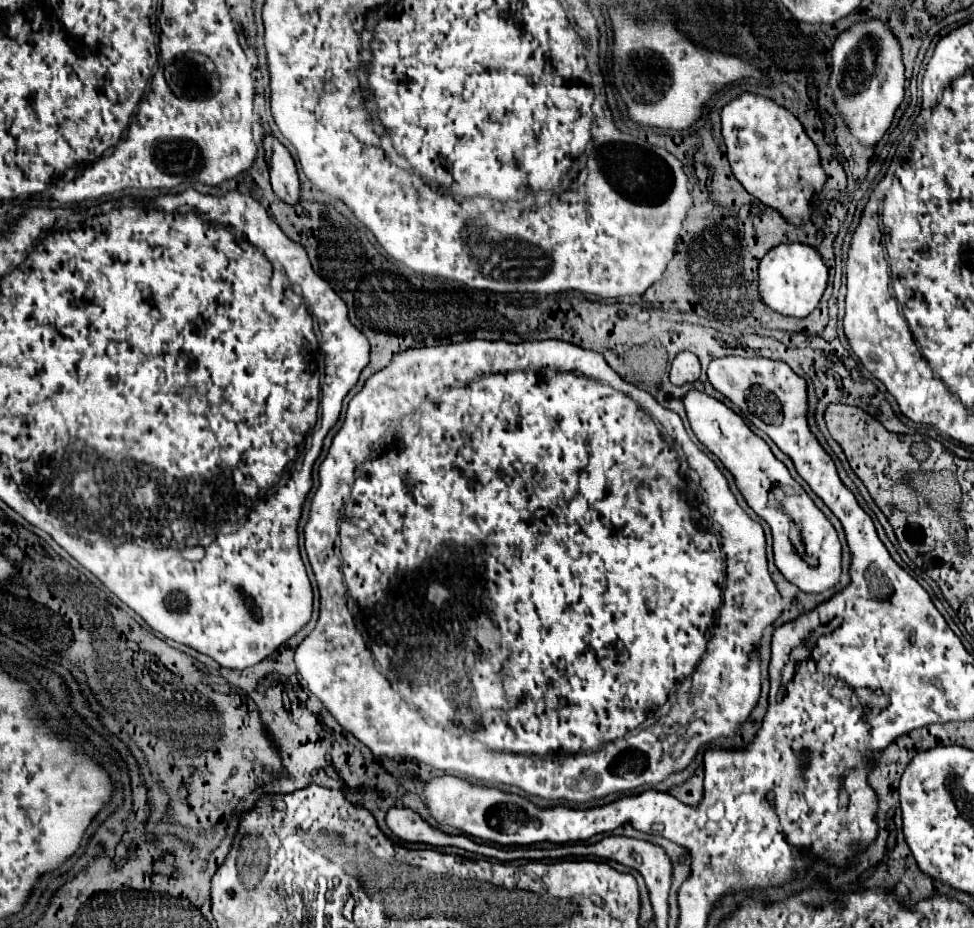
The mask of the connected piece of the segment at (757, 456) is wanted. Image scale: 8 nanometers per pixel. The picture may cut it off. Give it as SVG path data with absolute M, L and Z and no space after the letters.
M692 389L684 397L684 405L698 441L722 461L722 465L734 475L736 487L748 507L770 525L774 537L774 561L780 573L806 593L832 589L840 577L842 545L832 523L814 505L808 493L790 477L786 465L780 463L766 441L752 433L744 419L722 401Z

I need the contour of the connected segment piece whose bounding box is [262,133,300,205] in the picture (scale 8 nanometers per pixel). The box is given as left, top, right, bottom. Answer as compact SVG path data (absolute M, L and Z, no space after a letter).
M270 133L264 135L262 143L264 143L264 157L270 169L270 181L272 181L274 193L282 201L294 205L298 201L300 183L298 183L296 165L290 151Z

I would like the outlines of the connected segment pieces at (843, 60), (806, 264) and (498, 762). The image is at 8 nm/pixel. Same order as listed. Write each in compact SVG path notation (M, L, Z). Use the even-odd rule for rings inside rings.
M866 19L842 31L832 49L830 87L836 107L844 115L854 137L872 147L888 131L898 105L904 99L904 63L900 41L880 19Z
M790 243L770 249L758 265L758 293L766 307L780 315L808 317L820 303L826 289L828 267L822 257L808 245Z
M470 339L470 341L462 341L462 343L448 343L448 345L434 345L434 347L408 347L408 349L404 349L404 351L400 351L400 353L398 353L398 355L394 355L394 359L392 359L392 363L388 363L388 365L386 365L386 367L384 367L384 369L382 369L382 371L378 371L378 373L376 373L376 375L372 375L372 377L370 377L370 379L368 379L368 381L366 381L366 383L364 383L364 387L362 387L362 391L360 391L360 393L358 393L358 395L354 395L354 397L352 397L352 401L350 401L350 405L348 405L348 411L346 411L346 419L344 419L344 425L342 425L342 429L340 429L340 431L338 431L338 433L336 433L336 437L334 437L334 441L332 441L332 445L330 445L330 449L328 449L328 455L326 455L326 459L324 459L324 461L322 461L322 465L320 465L320 487L318 487L318 491L316 491L316 495L314 495L314 499L312 499L312 507L310 507L310 519L308 519L308 523L306 523L306 527L304 527L304 547L306 547L306 555L308 555L308 561L310 561L310 565L312 565L312 571L314 571L314 575L316 575L316 579L318 579L318 589L320 589L320 617L318 617L318 623L316 623L316 627L314 627L314 631L312 631L312 633L310 633L310 635L308 635L308 637L306 637L306 639L304 639L304 641L302 641L302 643L300 643L300 645L298 645L298 649L296 649L296 657L294 657L294 659L296 659L296 667L298 667L298 671L300 671L300 675L302 675L302 677L304 677L304 681L306 681L306 683L308 683L308 689L310 689L310 691L312 691L312 693L314 693L314 695L316 695L316 697L318 697L318 699L322 699L322 703L324 703L324 705L326 705L326 707L328 707L328 711L330 711L330 713L332 713L332 715L334 715L334 717L336 717L336 719L338 719L338 723L340 723L340 725L342 725L342 727L344 727L344 729L348 729L348 731L350 731L350 733L352 733L352 735L356 735L356 737L358 737L358 739L360 739L360 741L362 741L362 743L364 743L364 745L366 745L366 747L368 747L368 749L370 749L370 751L372 751L372 753L374 753L374 755L376 755L376 757L380 757L380 755L388 755L388 757L396 757L396 755L408 755L408 757L414 757L414 759L418 759L418 761L422 761L422 763L428 763L428 765L432 765L432 767L436 767L436 769L442 769L442 771L458 771L458 773L464 773L464 775L466 775L466 777L470 777L470 779L476 779L476 781L484 781L484 783L492 783L492 785L502 785L502 783L508 783L508 785L518 785L518 787L522 787L522 789L524 789L524 791L526 791L526 793L532 793L532 795L540 795L540 797L544 797L544 799L550 799L550 801L558 801L558 799L568 799L568 801L576 801L576 803L582 803L582 801L592 801L592 799L600 799L600 797L606 797L606 795L610 795L610 793L620 793L620 791L630 791L630 789L636 789L636 787L640 787L640 785L648 785L648 783L660 783L660 781L664 781L664 779L666 779L666 777L668 777L668 775L672 775L672 773L674 773L674 771L680 771L680 769L684 769L684 767L686 767L686 765L688 765L688 763L690 763L690 761L692 761L692 759L694 759L694 755L696 755L696 753L698 753L698 747L700 747L700 745L702 745L702 743L708 743L708 741L712 741L712 739L716 739L716 737L732 737L732 735L734 735L734 733L736 733L736 731L738 731L738 729L740 729L740 727L742 727L742 723L744 723L744 721L746 721L746 719L748 719L748 715L750 715L750 711L752 711L752 709L754 709L754 705L756 705L756 703L758 703L758 697L760 697L760 655L758 655L758 643L760 643L760 637L762 637L762 631L764 631L764 629L766 629L766 627L768 627L768 625L772 625L772 623L774 623L774 621L776 621L776 619L778 619L778 615L780 615L780 613L782 613L782 597L780 597L780 593L778 593L778 589L776 589L776 585L774 585L774 581L772 581L772 577L770 577L770 573L768 573L768 565L766 565L766 539L764 539L764 529L762 529L762 525L760 525L760 523L756 523L756 521L754 521L754 519L750 519L750 517L748 517L748 515L746 515L746 513L744 513L744 511L742 511L742 507L740 507L740 505L738 505L738 503L736 503L736 499L734 499L734 495L732 495L732 493L730 493L730 489L728 489L728 483L726 483L726 479L724 479L724 475L722 475L722 473L720 473L720 471L718 471L718 467L716 467L716 465L714 465L714 461L712 461L712 459L708 459L708 455L704 455L704 453L702 453L702 451L700 451L700 449L698 449L698 447L696 447L696 445L694 445L694 443L692 443L692 441L690 441L690 437L688 437L688 433L686 433L686 429L684 429L684 427L675 427L675 421L678 421L678 420L680 420L680 421L682 421L682 419L681 419L681 417L680 417L680 416L679 416L679 415L678 415L678 414L677 414L677 413L676 413L676 412L674 412L674 411L672 411L672 410L670 410L670 409L666 409L666 407L662 407L662 405L660 405L660 403L659 403L659 402L658 402L658 399L656 399L656 395L650 395L650 393L646 393L646 391L642 391L642 389L638 389L638 387L634 387L634 385L630 385L630 383L626 383L626 381L624 381L624 379L622 379L622 377L620 377L620 375L618 375L618 373L614 373L614 371L612 371L612 367L610 367L610 365L608 365L608 363L606 363L606 361L604 361L604 357L602 357L602 355L600 355L600 353L596 353L596 351L588 351L588 349L582 349L582 347L578 347L578 345L574 345L574 343L568 343L568 341L560 341L560 339L548 339L548 341L522 341L522 343L508 343L508 341L502 341L502 339L500 339L500 341L484 341L484 339ZM672 439L674 439L674 441L676 441L676 443L680 443L680 447L682 447L682 451L684 451L684 453L686 453L686 459L688 459L688 465L690 465L690 469L694 469L694 471L696 471L696 473L698 473L698 475L700 475L700 483L702 483L702 487L704 487L704 491L706 491L706 493L708 493L708 501L706 501L706 505L708 505L708 509L710 509L710 513L712 513L712 517L714 517L714 521L716 521L716 523L718 523L718 525L720 525L720 526L718 526L718 528L719 528L719 535L720 535L720 538L719 538L719 543L720 543L720 545L718 545L718 537L716 537L716 535L714 535L714 533L712 533L712 529L710 529L710 525L708 525L708 521L706 521L706 517L704 517L704 515L702 515L702 511L700 511L700 499L698 499L698 493L696 493L696 491L666 491L666 475L688 475L688 465L686 465L686 463L684 463L684 461L682 461L682 459L678 459L678 453L676 453L676 451L675 451L675 444L671 444L671 443L672 443ZM616 505L626 505L626 523L624 523L624 521L622 521L622 513L624 513L624 511L622 511L622 509L614 509L614 507L616 507ZM336 537L338 537L338 555L342 555L342 571L340 571L340 559L338 559L338 555L336 555L336 551L334 551L334 547L336 547ZM418 575L420 575L420 579L426 579L426 585L428 585L428 583L430 583L430 579L438 579L438 581L440 581L440 583L430 583L430 587L424 587L424 583L422 583L422 589L420 589L420 591L418 591L418 583L420 583L420 581L418 581ZM346 589L348 589L348 595L350 595L350 597L358 597L358 599L356 599L356 601L358 601L358 605L360 605L360 609L358 609L358 613L364 613L364 615L366 615L366 643L365 643L365 642L364 642L364 639L363 639L363 638L362 638L362 633L360 633L360 630L359 630L359 629L358 629L358 628L357 628L357 627L356 627L356 623L355 623L355 621L354 621L354 618L353 618L353 616L352 616L352 615L350 615L350 611L348 611L348 607L346 607ZM436 615L446 615L446 619L452 619L452 617L454 617L454 615L470 615L470 619L478 619L478 629L466 629L466 639L436 639L436 641L434 641L434 645L432 645L432 625L434 625L434 621L436 621ZM490 623L494 623L494 633L496 633L496 631L498 631L498 639L494 639L494 635L490 635L490 631L492 631L492 629L490 629ZM478 631L482 631L482 635L484 635L484 637L486 637L486 639L476 639L476 637L478 637L478 635L470 635L470 633L478 633ZM582 637L590 637L590 639L588 639L588 641L590 641L590 643L586 643L586 647L582 647L582 643L584 643L584 641L582 641ZM690 673L692 673L692 675L694 675L694 683L692 683L692 687L690 687L690 691L688 691L688 693L684 693L684 695L680 695L680 697L678 697L678 701L676 701L676 703L674 703L674 705L672 705L672 709L670 709L670 713L668 713L668 715L662 715L662 717L660 717L660 719L658 719L658 721L656 721L656 723L654 723L654 725L652 725L652 727L648 727L648 729L644 729L644 731L640 731L640 733L638 733L638 735L632 735L632 737L626 737L626 733L628 733L628 731L632 731L632 729L636 729L636 727L638 727L638 725L642 725L642 723L644 723L644 721L646 721L646 719L648 719L648 717L652 717L652 713L654 713L654 711L656 711L656 709L658 709L658 707L662 707L662 705L664 705L664 701L666 701L666 699L668 699L668 695L670 695L670 691L674 691L674 689L676 689L676 687L678 687L678 685L680 685L680 683L682 683L682 681L684 681L684 679L686 679L686 677L688 677L688 675L690 675ZM694 709L696 709L696 711L700 711L700 709L706 709L706 713L704 713L704 717L702 717L702 719L692 719L692 715L694 715ZM670 721L672 721L672 731L674 731L674 729L676 729L676 735L680 735L680 737L682 737L682 739L680 739L680 741L682 741L682 761L670 761Z

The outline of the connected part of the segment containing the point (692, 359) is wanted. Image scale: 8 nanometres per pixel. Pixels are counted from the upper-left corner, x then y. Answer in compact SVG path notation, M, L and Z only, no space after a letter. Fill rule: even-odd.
M684 351L678 353L676 359L672 361L672 369L670 369L670 381L674 385L686 385L686 383L694 383L700 377L700 361L696 355Z

